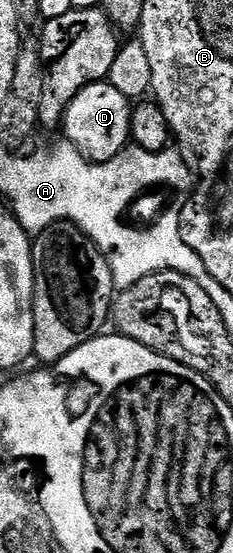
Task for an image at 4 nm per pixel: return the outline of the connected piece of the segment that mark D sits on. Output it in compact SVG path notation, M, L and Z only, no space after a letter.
M111 83L86 84L73 98L73 102L69 102L63 115L61 132L67 135L64 136L66 143L78 148L91 163L104 164L128 147L132 139L132 107L132 101Z

